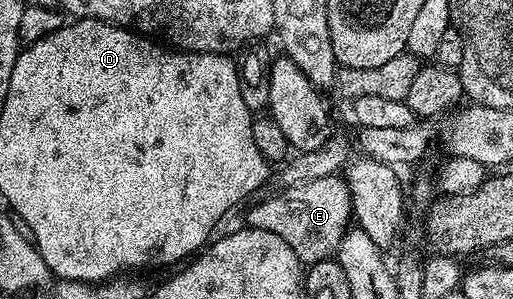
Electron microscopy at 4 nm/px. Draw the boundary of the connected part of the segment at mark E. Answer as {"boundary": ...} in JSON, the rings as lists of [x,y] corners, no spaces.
{"boundary":[[[343,175],[314,178],[314,182],[282,188],[271,194],[273,196],[265,200],[255,201],[257,204],[248,212],[247,227],[278,234],[278,238],[298,254],[301,265],[317,264],[335,257],[338,242],[342,242],[342,234],[348,231],[353,219],[351,194]]]}

